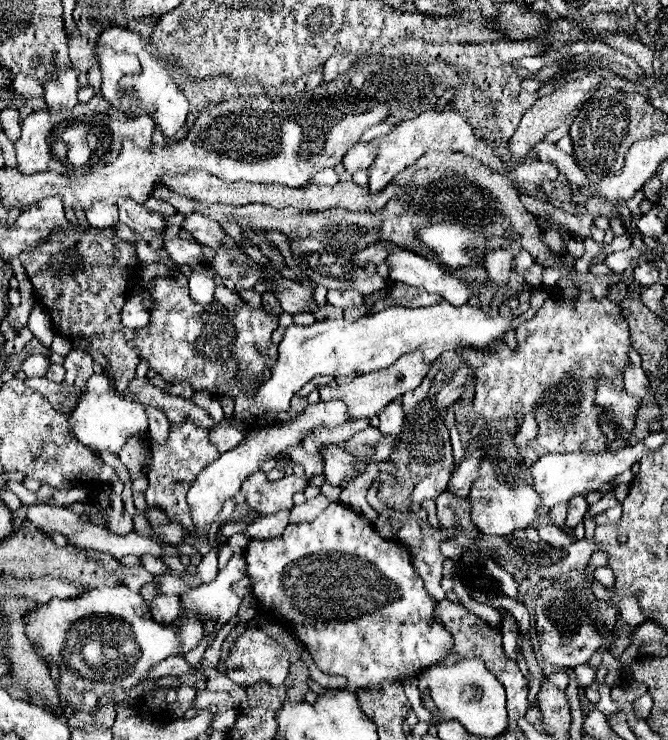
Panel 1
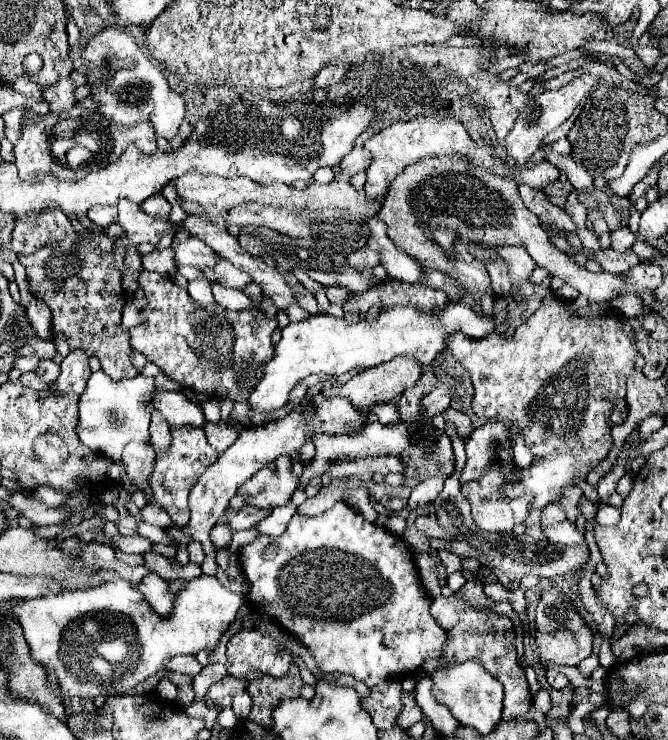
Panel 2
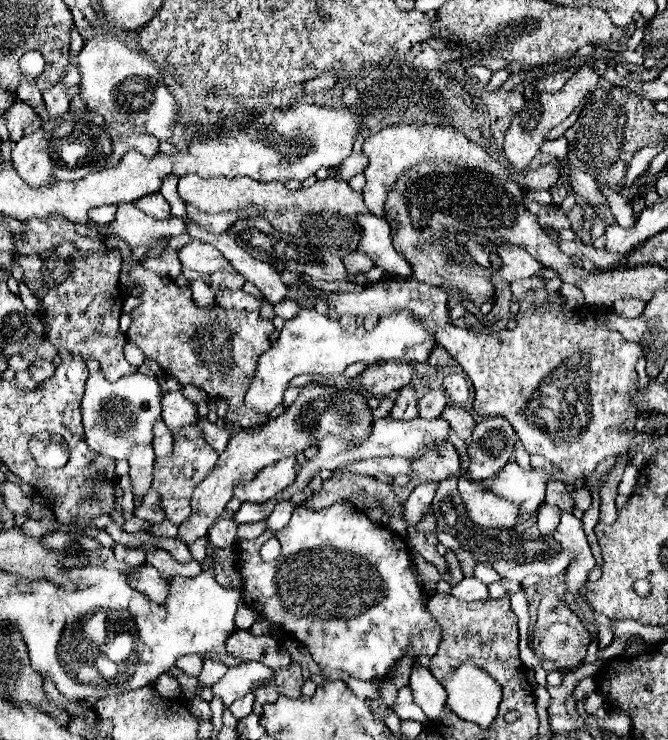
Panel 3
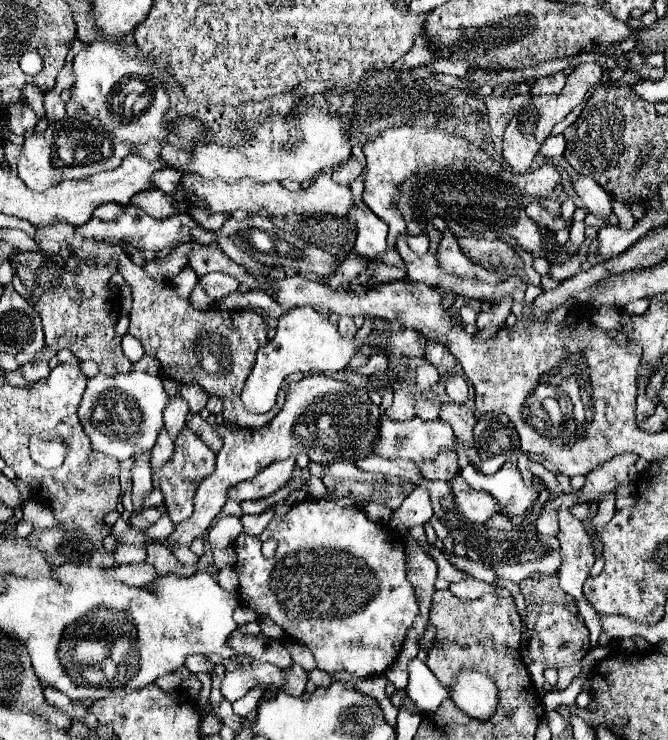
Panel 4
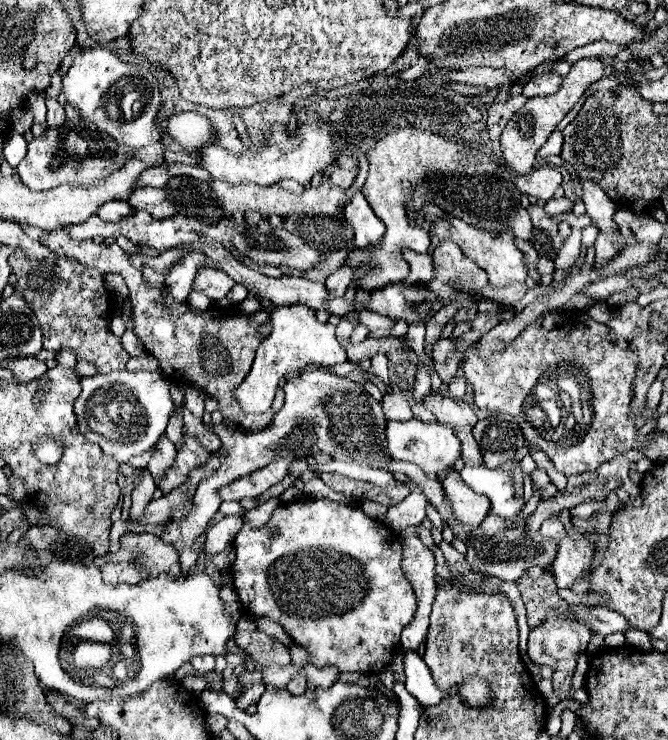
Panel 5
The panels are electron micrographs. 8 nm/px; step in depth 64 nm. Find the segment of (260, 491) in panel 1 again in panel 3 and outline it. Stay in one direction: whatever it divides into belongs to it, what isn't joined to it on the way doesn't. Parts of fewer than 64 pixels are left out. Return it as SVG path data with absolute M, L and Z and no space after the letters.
M294 458L280 460L272 466L266 466L252 482L236 486L234 488L234 498L240 502L266 502L284 488L288 488L296 478L294 472Z

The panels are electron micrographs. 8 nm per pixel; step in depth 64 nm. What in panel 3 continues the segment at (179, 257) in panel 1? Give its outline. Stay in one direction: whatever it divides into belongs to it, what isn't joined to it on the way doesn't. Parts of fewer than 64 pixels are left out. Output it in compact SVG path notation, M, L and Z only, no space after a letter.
M192 240L186 246L178 250L180 262L184 268L196 270L198 274L212 274L218 270L232 270L232 264L210 244L204 244L200 240Z

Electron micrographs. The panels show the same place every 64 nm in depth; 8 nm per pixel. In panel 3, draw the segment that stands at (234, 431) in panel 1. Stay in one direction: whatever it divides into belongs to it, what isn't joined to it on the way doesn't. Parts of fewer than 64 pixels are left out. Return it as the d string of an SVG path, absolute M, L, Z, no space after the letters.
M198 418L196 426L202 430L204 440L206 440L210 446L214 446L214 450L216 450L218 454L226 448L226 442L228 442L228 438L230 438L230 430L218 428L216 424L210 424L206 418Z

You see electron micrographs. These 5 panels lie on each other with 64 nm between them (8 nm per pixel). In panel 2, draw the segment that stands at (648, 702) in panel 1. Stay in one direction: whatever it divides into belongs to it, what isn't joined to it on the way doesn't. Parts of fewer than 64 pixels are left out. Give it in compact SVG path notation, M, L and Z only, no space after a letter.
M638 698L628 704L625 709L630 716L639 718L648 710L648 703L644 699Z

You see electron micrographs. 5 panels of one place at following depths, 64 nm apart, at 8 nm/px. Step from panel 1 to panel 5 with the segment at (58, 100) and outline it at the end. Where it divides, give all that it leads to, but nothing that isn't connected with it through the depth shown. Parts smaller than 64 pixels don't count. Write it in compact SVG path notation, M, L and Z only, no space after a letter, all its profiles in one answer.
M48 98L46 100L46 106L48 106L48 126L54 128L54 126L62 126L64 120L66 120L66 114L64 114L64 108L58 100L54 98Z

